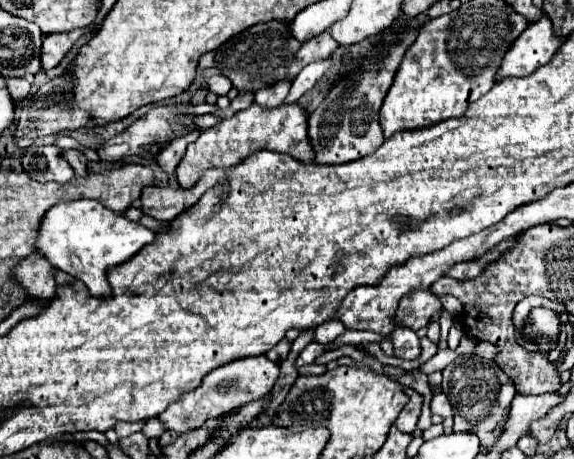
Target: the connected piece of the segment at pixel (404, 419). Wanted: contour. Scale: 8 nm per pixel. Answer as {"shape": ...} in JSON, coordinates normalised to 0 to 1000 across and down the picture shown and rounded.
{"shape":[[[704,843],[704,852],[707,852],[707,861],[714,865],[714,874],[707,878],[704,895],[700,895],[697,908],[686,917],[686,926],[690,926],[700,943],[718,943],[718,939],[725,935],[725,917],[728,917],[728,908],[732,908],[732,891],[735,891],[739,865],[735,865],[728,852],[714,847],[714,843]]]}

